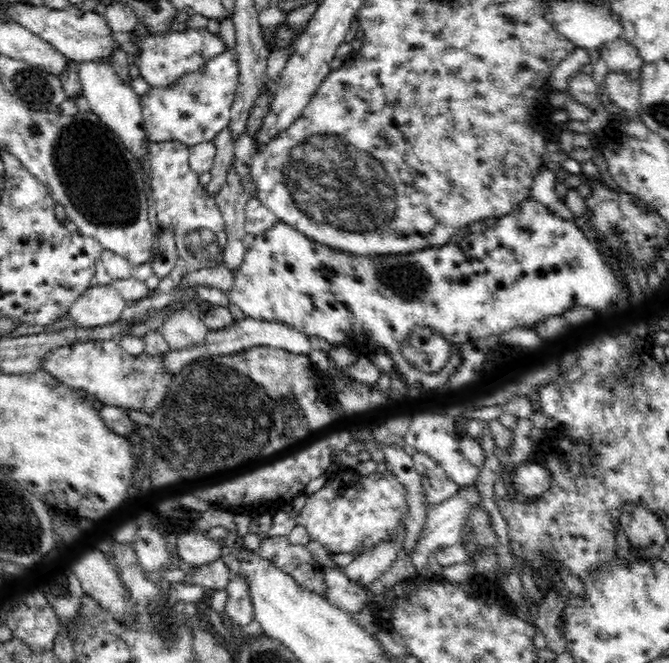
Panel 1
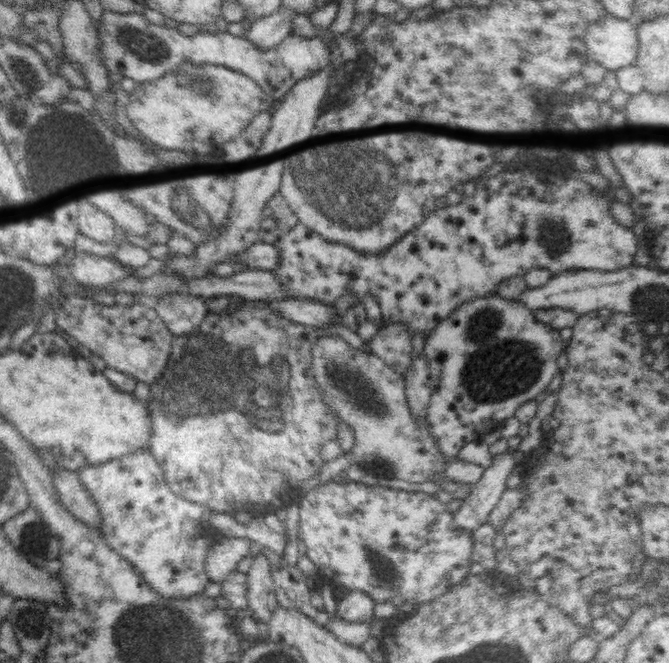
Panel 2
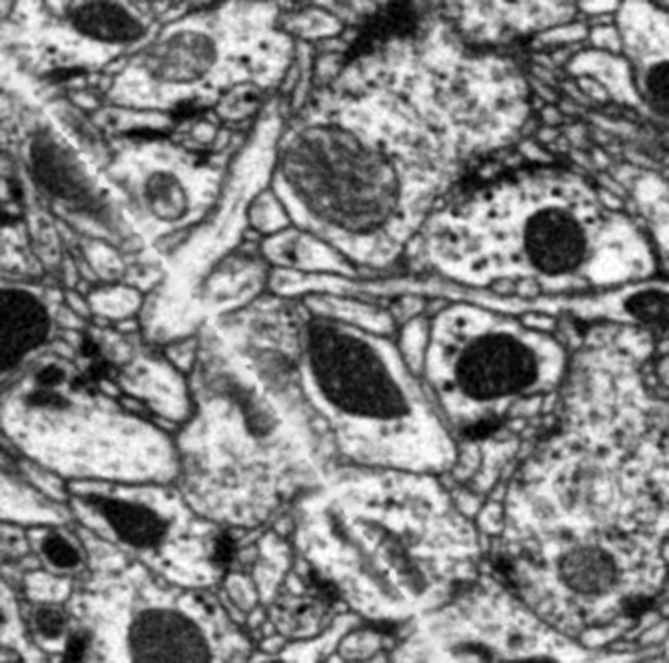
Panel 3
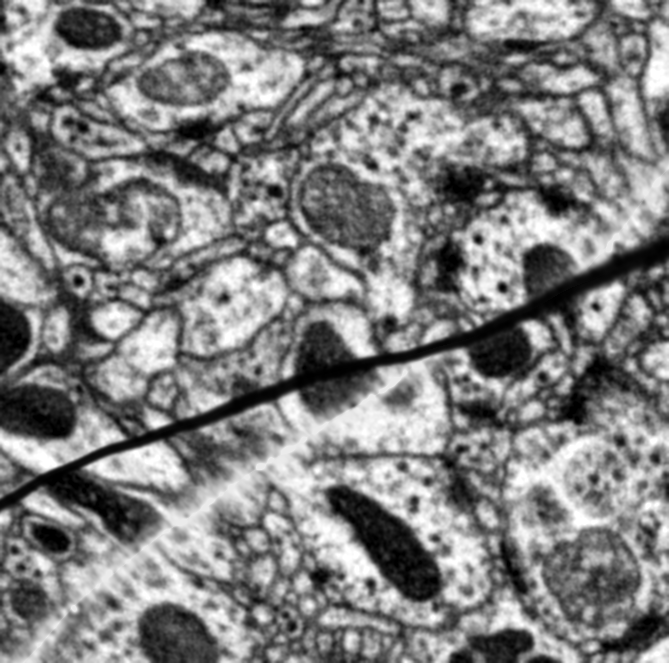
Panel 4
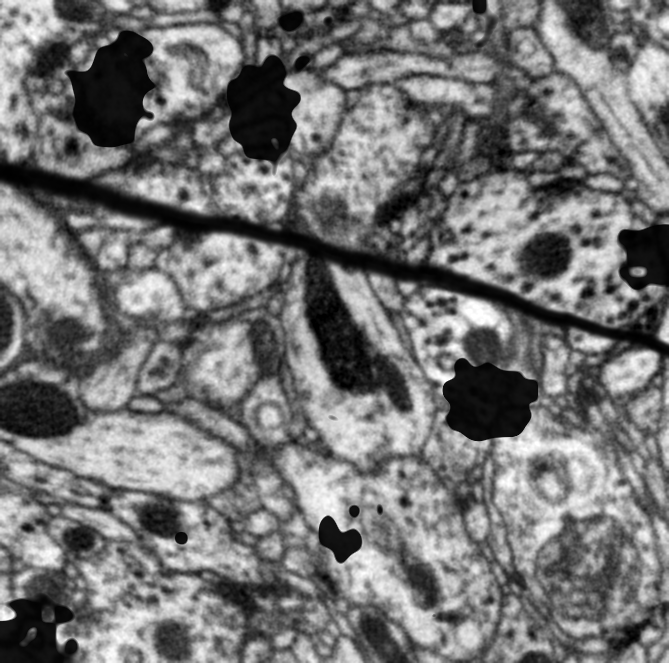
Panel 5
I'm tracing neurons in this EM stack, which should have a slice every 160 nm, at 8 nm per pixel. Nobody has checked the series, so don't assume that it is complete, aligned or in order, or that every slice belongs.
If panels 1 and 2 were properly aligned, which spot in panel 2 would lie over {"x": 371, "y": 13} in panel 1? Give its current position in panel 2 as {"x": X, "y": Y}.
{"x": 370, "y": 33}

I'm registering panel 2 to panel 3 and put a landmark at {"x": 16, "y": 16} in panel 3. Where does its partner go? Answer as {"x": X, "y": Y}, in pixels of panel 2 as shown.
{"x": 23, "y": 13}

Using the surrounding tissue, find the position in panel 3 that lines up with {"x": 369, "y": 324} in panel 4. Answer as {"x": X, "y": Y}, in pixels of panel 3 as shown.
{"x": 365, "y": 296}

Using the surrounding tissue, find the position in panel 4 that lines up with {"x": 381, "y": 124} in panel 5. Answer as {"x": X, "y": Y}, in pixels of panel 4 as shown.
{"x": 387, "y": 119}

